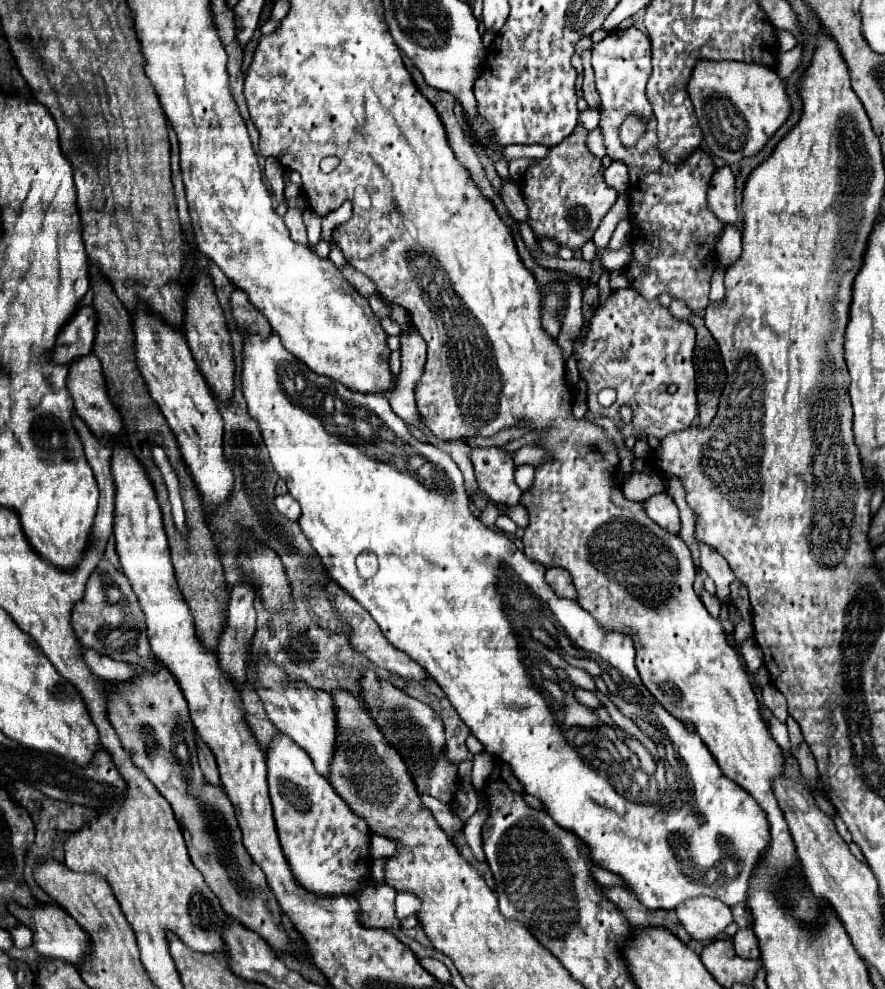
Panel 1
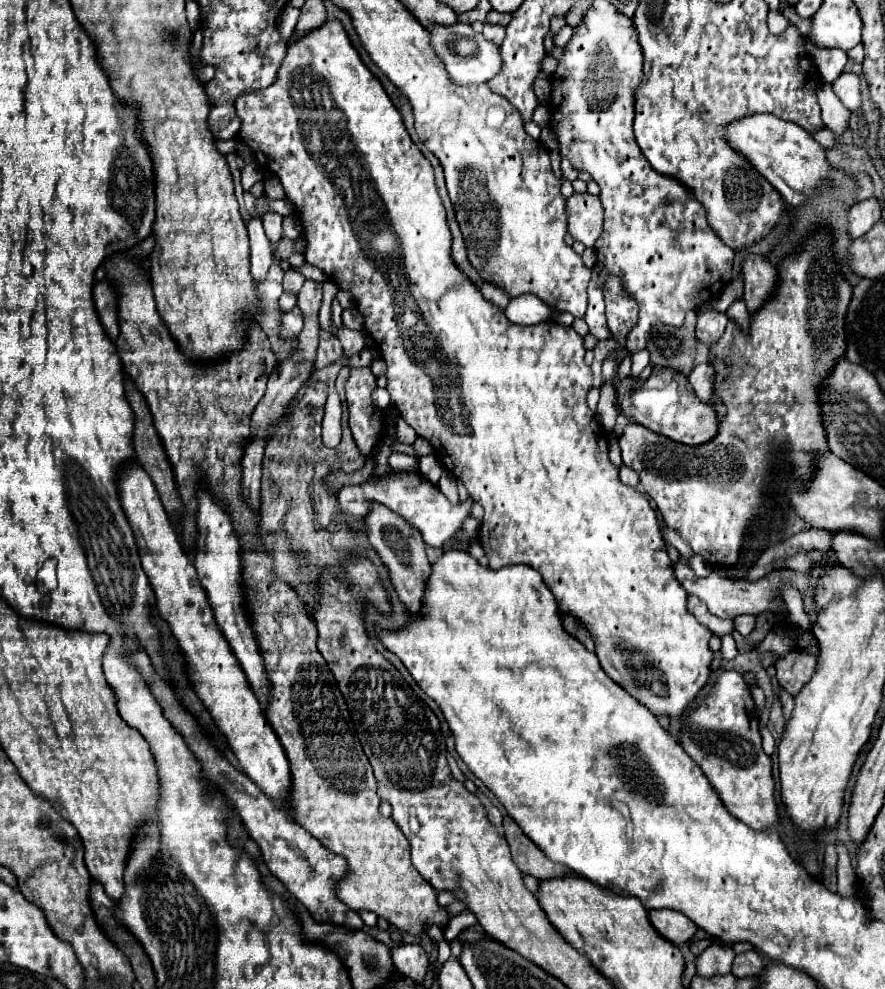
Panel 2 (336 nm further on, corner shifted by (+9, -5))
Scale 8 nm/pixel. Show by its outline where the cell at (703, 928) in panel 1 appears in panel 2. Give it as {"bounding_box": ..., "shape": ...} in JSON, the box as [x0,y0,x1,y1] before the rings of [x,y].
{"bounding_box":[648,909,698,945],"shape":[[[660,909],[660,911],[648,911],[648,913],[656,931],[676,945],[690,941],[698,931],[696,923],[690,921],[684,913],[678,913],[672,909]]]}

